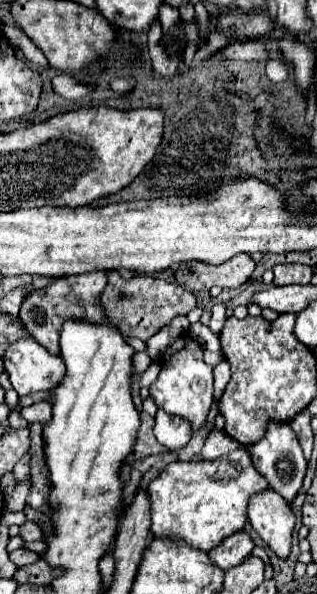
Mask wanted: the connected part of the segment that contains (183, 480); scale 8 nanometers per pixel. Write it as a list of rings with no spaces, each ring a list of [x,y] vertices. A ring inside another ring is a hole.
[[[240,447],[238,453],[232,453],[232,459],[230,459],[230,465],[238,469],[236,477],[224,479],[218,473],[218,467],[222,461],[228,461],[228,457],[214,459],[214,461],[198,459],[188,463],[176,461],[176,463],[170,463],[158,475],[158,479],[150,481],[148,495],[152,503],[152,527],[150,527],[152,535],[156,537],[178,535],[192,547],[210,551],[232,533],[238,533],[244,529],[244,523],[248,521],[246,509],[248,509],[250,497],[258,491],[264,491],[270,485],[266,483],[266,477],[262,477],[254,469],[250,455],[244,451],[244,447]]]

